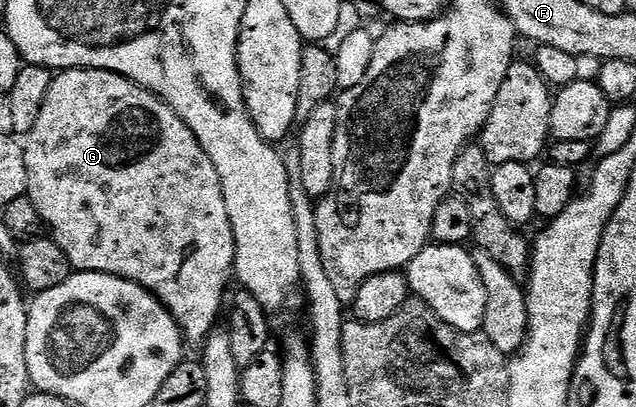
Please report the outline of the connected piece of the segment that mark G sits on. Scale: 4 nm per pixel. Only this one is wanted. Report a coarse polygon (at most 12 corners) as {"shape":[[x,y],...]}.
{"shape":[[55,76],[26,192],[83,273],[205,342],[232,285],[220,175],[155,93]]}

